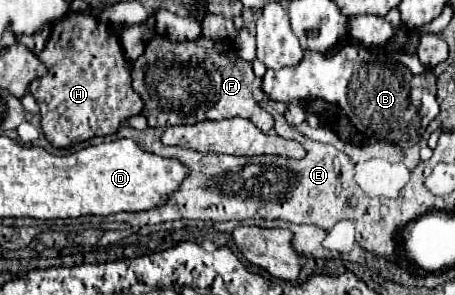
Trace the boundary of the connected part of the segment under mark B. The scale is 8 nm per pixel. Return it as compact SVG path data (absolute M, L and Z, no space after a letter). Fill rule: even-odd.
M345 45L339 51L329 55L305 51L301 63L295 67L283 67L279 71L267 69L267 73L263 75L261 89L269 99L283 101L283 103L289 103L293 99L317 99L317 97L331 101L343 109L343 113L349 117L349 121L355 125L357 131L361 131L367 137L375 137L377 141L399 145L401 149L417 145L427 125L439 113L439 103L435 99L435 93L437 93L435 75L431 71L423 75L413 75L405 65L395 63L389 57L379 57L379 53L361 45Z

